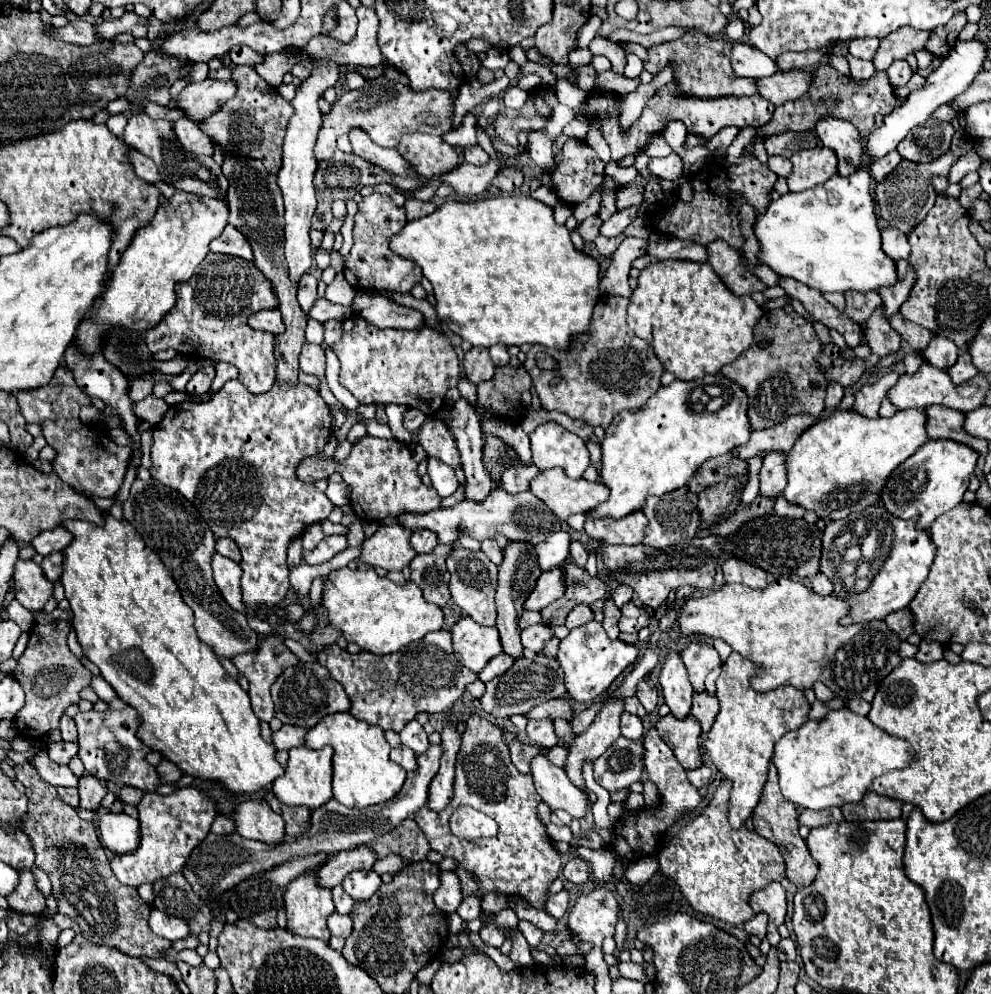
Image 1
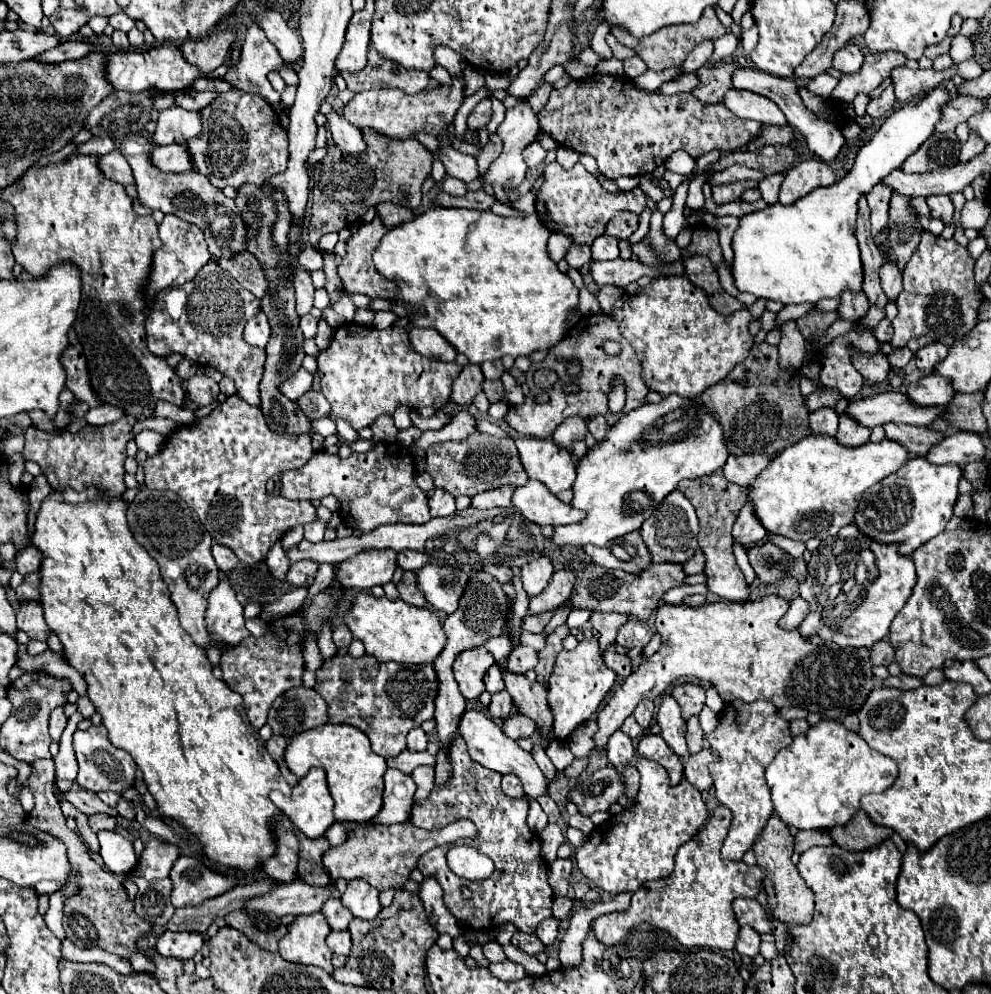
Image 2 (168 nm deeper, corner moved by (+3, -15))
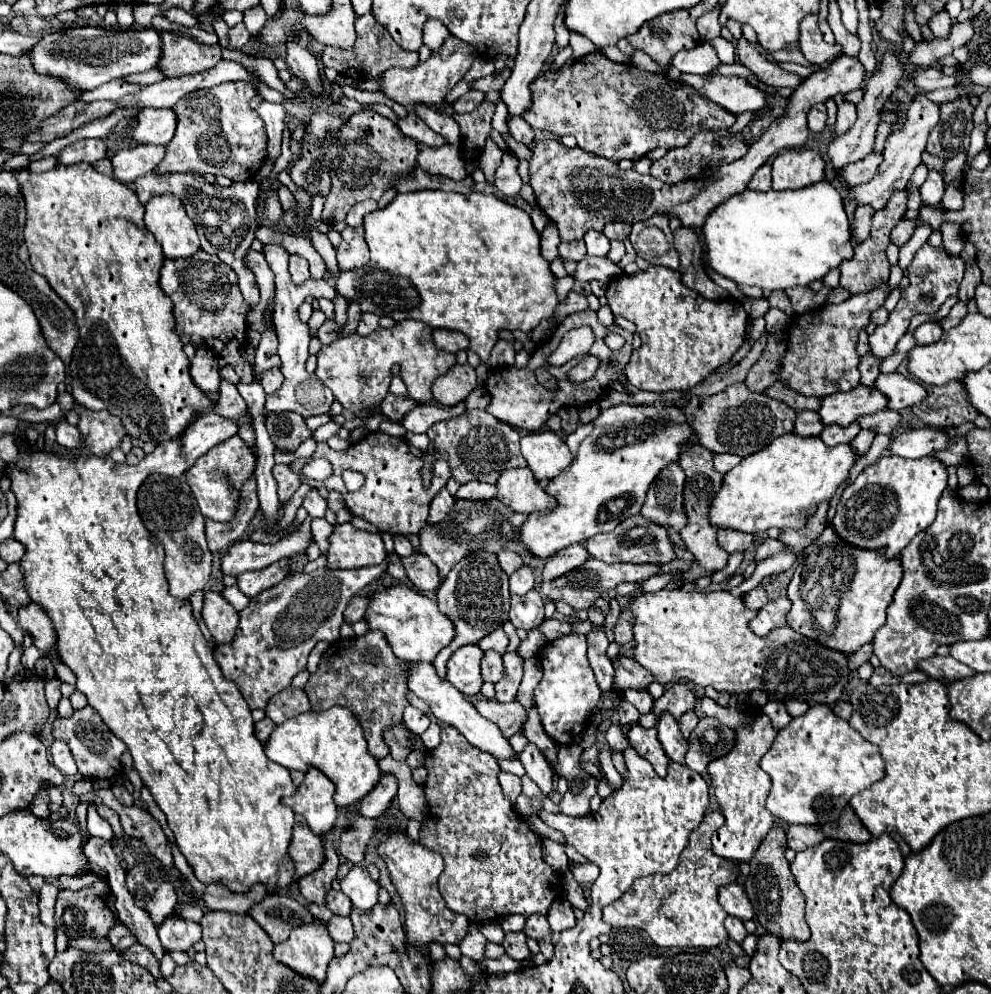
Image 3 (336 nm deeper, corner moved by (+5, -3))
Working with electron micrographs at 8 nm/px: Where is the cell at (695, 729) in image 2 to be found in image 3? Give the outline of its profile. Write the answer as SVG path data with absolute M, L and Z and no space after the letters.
M689 711L689 713L685 713L677 723L679 723L679 729L681 729L683 737L689 739L689 733L691 733L691 731L695 729L695 725L699 723L699 717L697 717L693 711Z

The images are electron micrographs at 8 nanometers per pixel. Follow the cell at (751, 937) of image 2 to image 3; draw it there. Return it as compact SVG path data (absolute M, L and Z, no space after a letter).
M727 917L727 919L725 919L725 929L727 929L729 937L731 937L733 941L737 941L737 943L741 943L741 941L747 937L747 931L745 931L745 927L743 927L743 921L737 919L737 917Z

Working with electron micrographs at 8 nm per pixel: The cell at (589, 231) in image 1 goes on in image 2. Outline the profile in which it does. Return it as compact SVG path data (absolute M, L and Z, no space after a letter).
M571 245L571 249L565 255L565 261L575 269L581 269L583 265L587 265L589 259L591 259L591 247L589 245Z

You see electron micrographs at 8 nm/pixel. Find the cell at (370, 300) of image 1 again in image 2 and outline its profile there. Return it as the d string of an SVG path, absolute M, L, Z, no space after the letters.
M411 327L407 331L407 335L409 335L411 347L417 353L421 353L425 357L439 359L439 361L455 361L457 351L435 329L417 329L417 327Z

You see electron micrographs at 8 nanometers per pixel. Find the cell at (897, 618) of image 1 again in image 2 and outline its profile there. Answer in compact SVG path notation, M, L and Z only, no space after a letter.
M881 639L879 643L875 643L871 647L871 655L873 655L873 665L885 665L887 667L895 661L895 647L889 641Z

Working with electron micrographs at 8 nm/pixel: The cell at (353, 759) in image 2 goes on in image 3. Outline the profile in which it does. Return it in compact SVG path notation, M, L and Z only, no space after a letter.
M345 707L307 711L285 721L283 725L277 725L265 743L265 755L287 769L305 773L307 767L317 767L323 771L335 783L337 807L357 805L377 785L381 773L377 759L373 759L367 749L361 725Z

